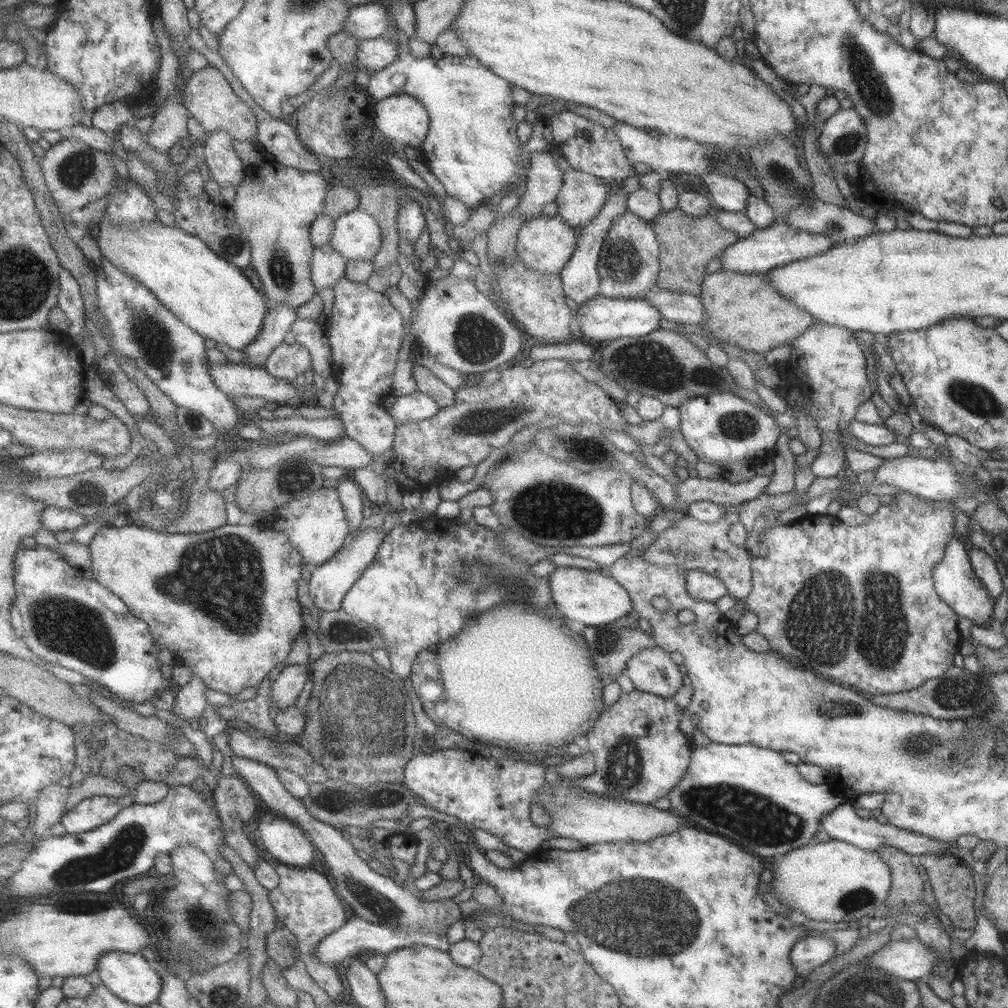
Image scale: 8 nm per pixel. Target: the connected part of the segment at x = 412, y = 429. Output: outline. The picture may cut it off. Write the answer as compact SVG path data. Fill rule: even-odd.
M529 359L524 363L519 362L517 365L504 367L499 382L493 384L481 382L474 387L461 386L456 391L456 398L453 406L442 408L433 418L405 423L397 428L396 441L392 448L393 458L386 466L385 475L387 481L394 482L402 492L419 491L423 494L429 491L442 480L454 477L457 470L483 462L493 450L506 446L511 436L523 426L537 424L547 418L559 417L565 422L589 424L599 429L607 428L635 434L635 428L620 416L615 402L595 383L585 380L579 372L576 372L567 359L541 361Z

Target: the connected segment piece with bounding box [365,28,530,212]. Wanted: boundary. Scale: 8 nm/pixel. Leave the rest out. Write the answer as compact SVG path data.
M395 28L389 37L398 44L398 57L386 70L378 71L370 77L365 91L373 100L383 100L396 94L407 93L425 105L430 114L430 131L425 139L424 155L426 165L443 184L447 194L463 202L470 210L475 211L487 204L495 194L507 192L511 188L519 188L521 182L528 181L530 167L525 167L521 158L521 142L517 136L519 121L513 116L515 98L509 80L489 70L479 62L478 58L465 55L447 55L441 58L417 58L411 54L409 35Z

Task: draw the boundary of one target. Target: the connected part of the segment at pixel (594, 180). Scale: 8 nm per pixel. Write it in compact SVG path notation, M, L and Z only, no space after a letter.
M574 170L566 173L564 185L559 196L556 198L557 214L573 228L579 226L583 229L600 214L609 195L610 187L596 175Z

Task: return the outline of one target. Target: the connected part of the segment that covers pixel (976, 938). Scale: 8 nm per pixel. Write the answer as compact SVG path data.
M969 868L971 878L973 878L975 887L975 897L973 899L973 914L976 919L974 924L973 933L963 941L961 948L964 953L967 952L995 952L997 956L1007 958L1007 952L1001 943L1000 936L997 930L991 926L991 923L981 914L981 906L985 888L979 880L979 874Z

